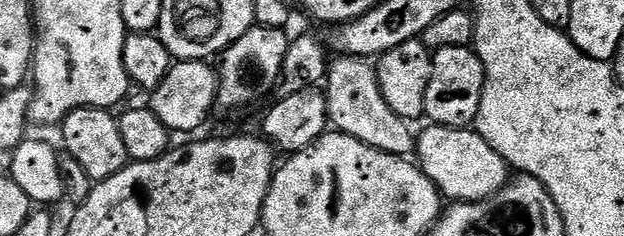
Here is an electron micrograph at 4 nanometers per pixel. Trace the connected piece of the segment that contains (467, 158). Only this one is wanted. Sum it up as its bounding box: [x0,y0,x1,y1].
[416,125,511,203]

